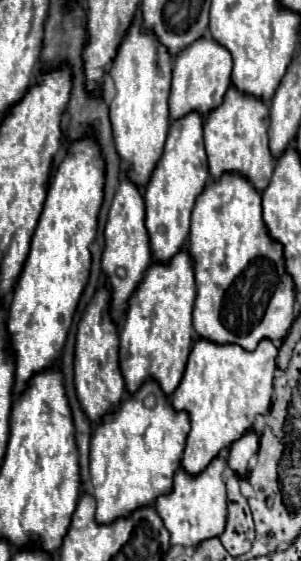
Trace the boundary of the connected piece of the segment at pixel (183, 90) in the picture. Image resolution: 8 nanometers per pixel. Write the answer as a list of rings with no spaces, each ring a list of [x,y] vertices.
[[[198,38],[182,52],[174,56],[174,74],[172,74],[172,92],[170,92],[170,118],[176,120],[192,110],[198,110],[206,116],[216,104],[220,104],[220,96],[224,96],[224,88],[230,84],[232,72],[232,56],[230,52],[218,44],[214,38]]]

